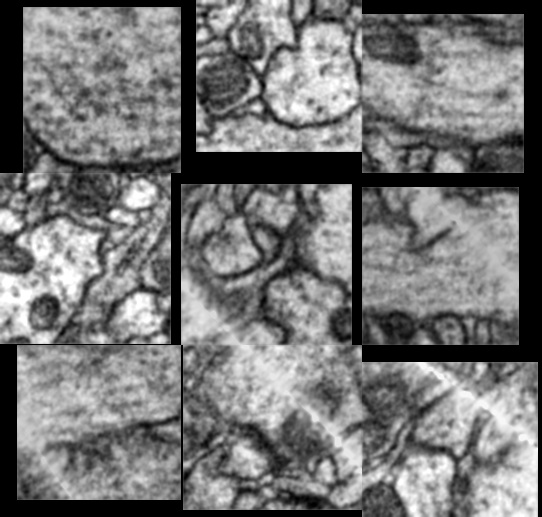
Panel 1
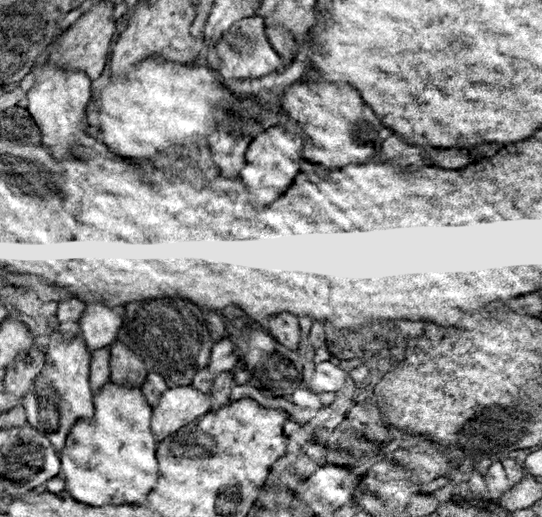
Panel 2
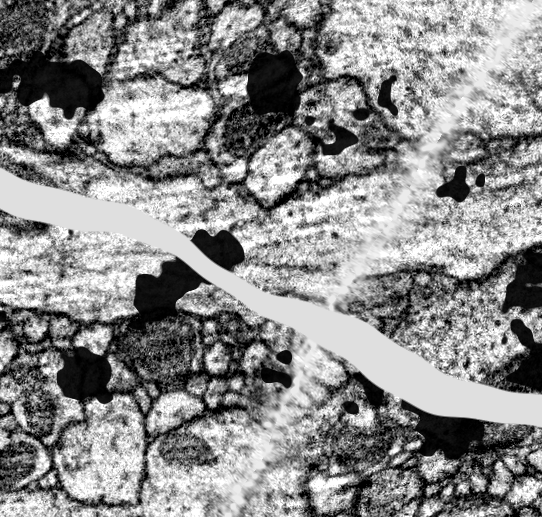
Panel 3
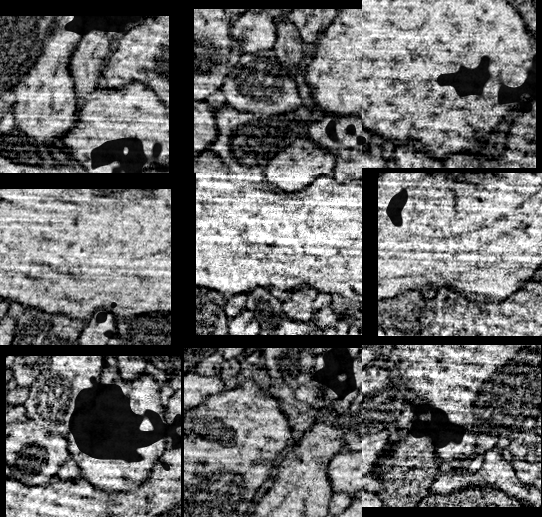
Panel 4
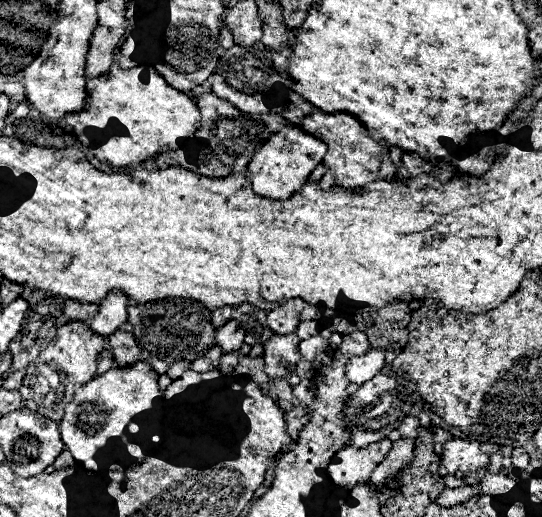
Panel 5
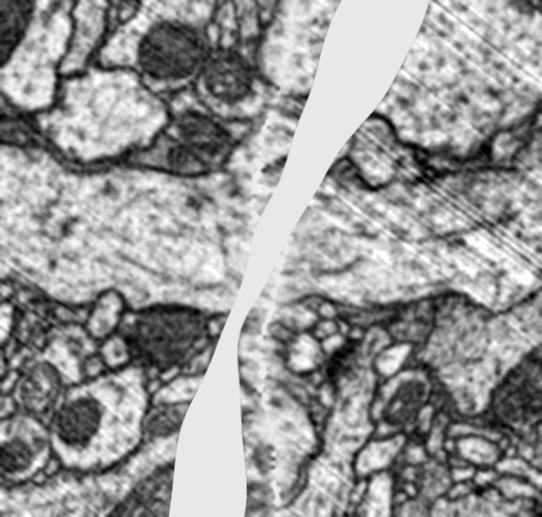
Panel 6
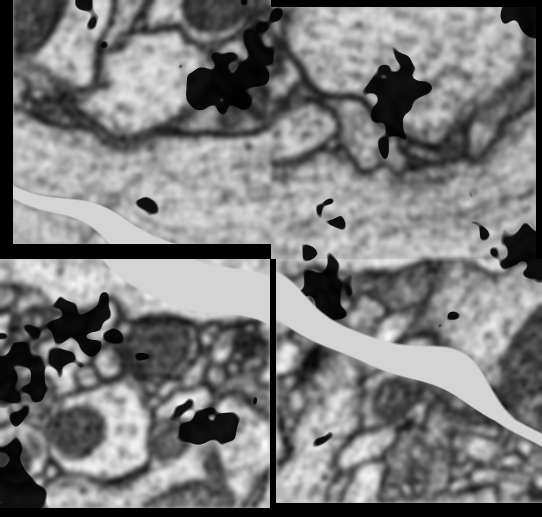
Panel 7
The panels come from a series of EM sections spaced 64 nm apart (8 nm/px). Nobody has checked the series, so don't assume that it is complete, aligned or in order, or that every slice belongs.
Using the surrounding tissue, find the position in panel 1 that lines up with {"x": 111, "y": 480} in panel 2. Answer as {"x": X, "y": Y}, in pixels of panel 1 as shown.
{"x": 314, "y": 101}

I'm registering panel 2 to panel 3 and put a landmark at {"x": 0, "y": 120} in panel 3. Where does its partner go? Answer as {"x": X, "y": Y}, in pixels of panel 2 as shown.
{"x": 0, "y": 114}

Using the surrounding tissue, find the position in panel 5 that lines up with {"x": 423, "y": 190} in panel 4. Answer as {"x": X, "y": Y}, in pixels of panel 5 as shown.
{"x": 407, "y": 200}

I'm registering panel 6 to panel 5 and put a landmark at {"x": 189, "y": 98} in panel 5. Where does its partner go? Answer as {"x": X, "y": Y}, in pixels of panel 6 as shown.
{"x": 169, "y": 101}

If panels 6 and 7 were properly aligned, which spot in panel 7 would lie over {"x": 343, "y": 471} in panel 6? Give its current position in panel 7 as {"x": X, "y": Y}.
{"x": 317, "y": 471}

